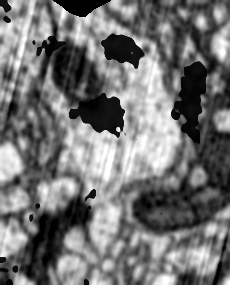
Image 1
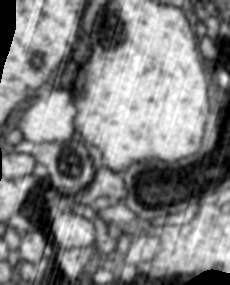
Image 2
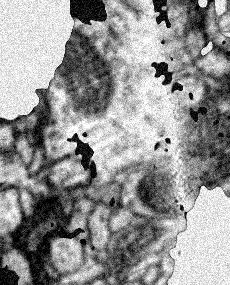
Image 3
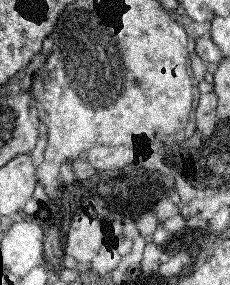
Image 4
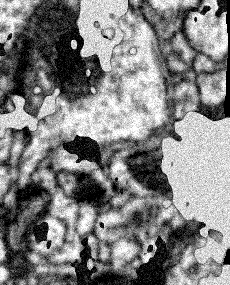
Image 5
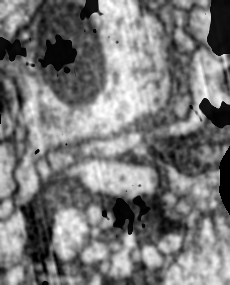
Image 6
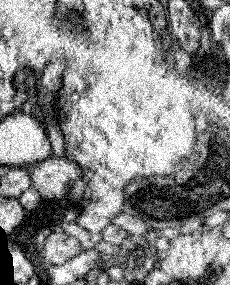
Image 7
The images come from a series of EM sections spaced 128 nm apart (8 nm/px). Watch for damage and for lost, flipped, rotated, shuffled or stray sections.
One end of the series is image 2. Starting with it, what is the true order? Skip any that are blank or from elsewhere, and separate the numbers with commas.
2, 7, 1, 3, 5, 4, 6

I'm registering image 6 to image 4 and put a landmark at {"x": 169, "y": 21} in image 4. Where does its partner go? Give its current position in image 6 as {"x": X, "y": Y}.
{"x": 149, "y": 14}

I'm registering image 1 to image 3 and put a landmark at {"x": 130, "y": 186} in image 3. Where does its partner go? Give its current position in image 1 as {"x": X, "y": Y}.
{"x": 133, "y": 198}

